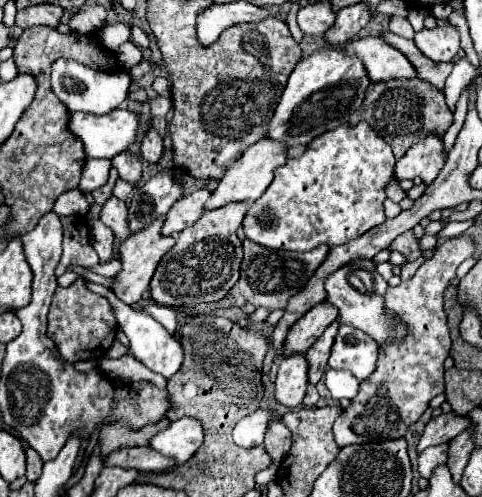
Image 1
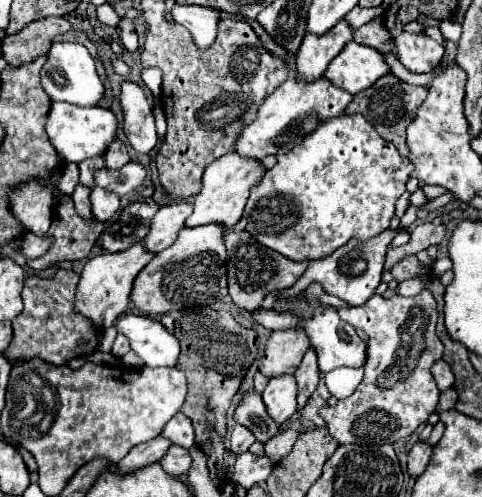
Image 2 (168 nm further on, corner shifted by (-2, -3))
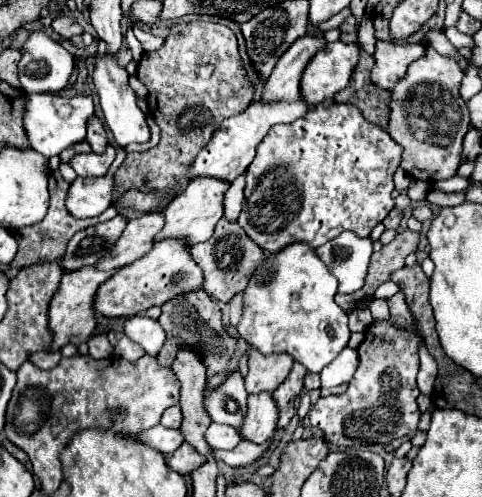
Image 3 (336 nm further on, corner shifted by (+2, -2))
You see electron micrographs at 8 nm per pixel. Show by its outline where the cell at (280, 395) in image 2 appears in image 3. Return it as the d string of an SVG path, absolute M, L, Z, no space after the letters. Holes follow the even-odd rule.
M258 392L248 398L248 414L246 422L240 428L240 434L244 434L244 440L250 440L254 444L264 444L270 436L276 432L278 424L278 404L272 396L272 392Z

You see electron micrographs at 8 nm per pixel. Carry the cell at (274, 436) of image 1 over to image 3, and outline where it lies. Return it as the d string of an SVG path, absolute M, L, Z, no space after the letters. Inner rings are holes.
M234 372L220 388L216 390L208 390L206 388L206 410L210 410L210 418L212 422L218 424L228 424L234 428L242 428L244 418L246 418L246 410L248 410L248 392L244 386L244 378L240 376L240 372Z

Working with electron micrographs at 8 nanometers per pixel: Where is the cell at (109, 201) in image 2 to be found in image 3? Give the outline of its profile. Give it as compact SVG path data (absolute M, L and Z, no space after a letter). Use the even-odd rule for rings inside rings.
M124 148L116 150L116 158L108 174L100 178L76 178L68 190L66 208L76 218L100 216L114 202L114 172L126 158Z

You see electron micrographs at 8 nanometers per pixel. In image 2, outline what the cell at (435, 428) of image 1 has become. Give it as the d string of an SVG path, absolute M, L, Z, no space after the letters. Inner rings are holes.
M416 443L410 453L408 453L408 475L410 477L420 477L422 471L426 469L428 465L428 459L430 459L430 453L432 453L432 445L428 443Z

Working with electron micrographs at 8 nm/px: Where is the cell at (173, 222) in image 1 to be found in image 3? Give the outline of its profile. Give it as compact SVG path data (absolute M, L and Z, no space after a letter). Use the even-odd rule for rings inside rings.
M148 212L140 218L134 218L128 222L122 238L118 240L118 246L106 258L98 260L96 266L100 270L112 270L112 268L122 268L132 264L134 260L142 258L152 250L154 246L154 236L162 230L164 226L164 214L162 212Z

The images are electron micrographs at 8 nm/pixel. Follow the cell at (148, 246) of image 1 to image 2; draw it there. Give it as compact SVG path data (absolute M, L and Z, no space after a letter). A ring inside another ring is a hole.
M138 243L122 253L102 253L98 257L88 259L80 273L74 311L84 315L86 319L90 319L94 323L94 327L98 327L100 331L112 327L114 321L118 319L118 315L128 311L132 281L136 279L136 275L146 267L146 263L152 257L154 257L152 253L144 251L144 243Z

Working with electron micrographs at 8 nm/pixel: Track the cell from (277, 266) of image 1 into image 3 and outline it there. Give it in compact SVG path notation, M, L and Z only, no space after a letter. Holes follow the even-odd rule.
M222 218L222 222L218 222L214 236L202 244L194 244L192 248L194 260L202 266L204 270L204 278L206 278L206 286L204 290L208 294L212 294L218 302L230 302L234 298L234 294L244 292L250 276L254 274L254 270L258 268L258 264L266 262L266 252L262 248L258 248L254 244L254 240L248 238L248 234L236 224L236 222L226 222L226 218Z

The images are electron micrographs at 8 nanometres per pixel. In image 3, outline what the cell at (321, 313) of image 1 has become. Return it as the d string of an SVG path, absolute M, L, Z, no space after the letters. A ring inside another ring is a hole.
M252 348L248 352L248 366L250 366L250 372L246 376L248 394L256 394L262 390L274 392L288 376L292 364L294 358L290 358L290 354L286 352L264 356L262 352Z

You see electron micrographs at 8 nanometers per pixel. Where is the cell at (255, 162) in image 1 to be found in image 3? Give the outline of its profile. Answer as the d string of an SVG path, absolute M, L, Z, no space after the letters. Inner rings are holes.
M210 176L192 178L188 188L166 206L164 210L166 224L158 232L156 240L182 238L182 240L188 240L188 244L198 244L208 240L214 234L218 220L224 216L224 194L228 188L230 188L230 182L224 182L220 178L210 178Z

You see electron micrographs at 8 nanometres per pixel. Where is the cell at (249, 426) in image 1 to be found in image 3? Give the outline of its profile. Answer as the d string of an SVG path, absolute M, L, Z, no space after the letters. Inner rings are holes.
M212 424L206 430L206 440L216 450L234 450L244 438L242 438L242 434L236 428L222 426L222 424Z

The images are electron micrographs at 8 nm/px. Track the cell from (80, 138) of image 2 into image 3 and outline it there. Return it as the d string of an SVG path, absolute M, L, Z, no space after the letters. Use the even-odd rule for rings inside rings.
M30 94L24 114L24 128L32 148L46 158L58 156L62 150L86 140L88 120L94 116L92 96L60 96L60 94Z

